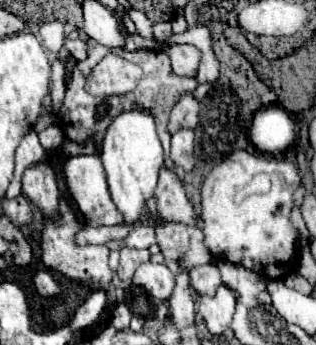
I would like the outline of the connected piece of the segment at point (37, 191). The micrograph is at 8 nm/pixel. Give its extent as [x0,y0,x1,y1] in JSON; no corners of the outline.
[23,163,62,215]

